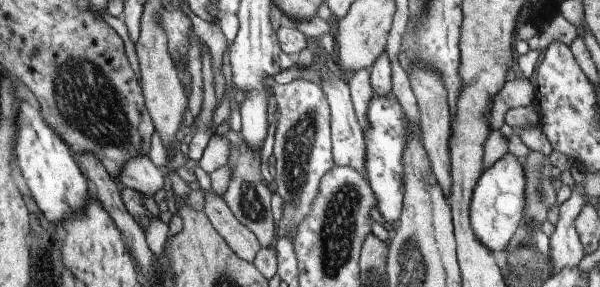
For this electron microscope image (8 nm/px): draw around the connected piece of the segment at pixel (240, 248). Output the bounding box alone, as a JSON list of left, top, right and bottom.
[203,190,261,263]

